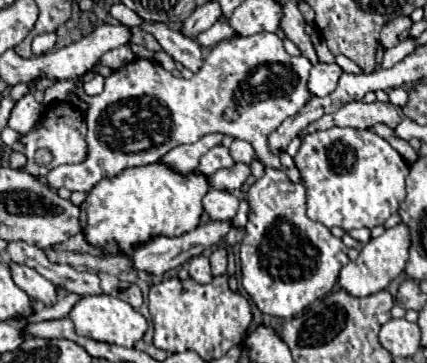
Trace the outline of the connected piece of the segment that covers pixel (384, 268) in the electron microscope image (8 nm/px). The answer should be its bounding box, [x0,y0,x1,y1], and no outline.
[338,224,410,298]

